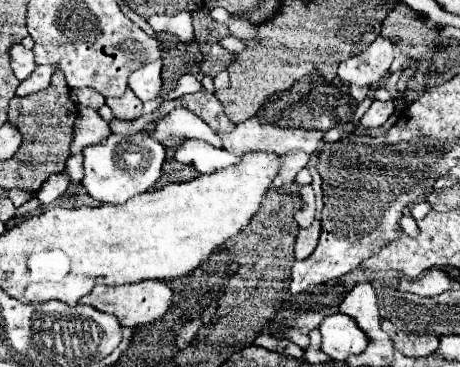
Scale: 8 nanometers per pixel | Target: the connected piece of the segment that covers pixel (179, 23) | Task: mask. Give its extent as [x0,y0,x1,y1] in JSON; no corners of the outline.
[146,11,194,41]

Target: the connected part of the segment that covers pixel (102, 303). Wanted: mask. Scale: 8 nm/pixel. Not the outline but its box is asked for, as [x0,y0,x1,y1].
[78,281,172,327]

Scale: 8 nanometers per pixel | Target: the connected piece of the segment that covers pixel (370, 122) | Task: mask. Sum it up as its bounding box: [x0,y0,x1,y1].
[360,101,394,129]

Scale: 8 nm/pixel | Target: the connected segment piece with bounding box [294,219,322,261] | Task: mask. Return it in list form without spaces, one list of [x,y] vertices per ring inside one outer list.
[[[318,219],[308,229],[300,229],[298,239],[296,239],[296,249],[294,249],[294,255],[298,261],[302,261],[314,253],[318,239],[320,239],[320,231],[322,231],[322,225]]]

